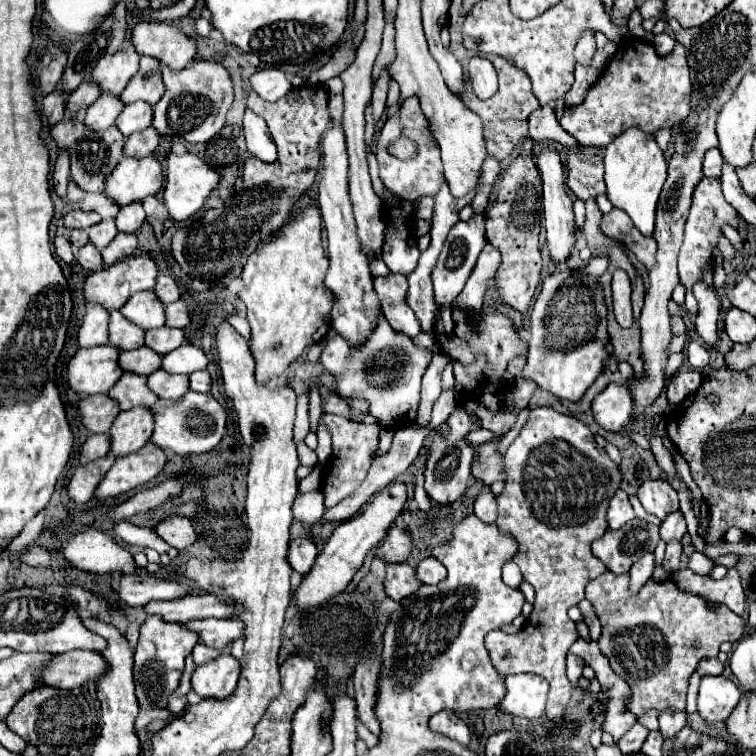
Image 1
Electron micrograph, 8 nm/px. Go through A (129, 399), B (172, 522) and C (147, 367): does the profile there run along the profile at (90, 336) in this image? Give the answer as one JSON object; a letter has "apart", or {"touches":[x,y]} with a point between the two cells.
{"A":"apart","B":"apart","C":"apart"}

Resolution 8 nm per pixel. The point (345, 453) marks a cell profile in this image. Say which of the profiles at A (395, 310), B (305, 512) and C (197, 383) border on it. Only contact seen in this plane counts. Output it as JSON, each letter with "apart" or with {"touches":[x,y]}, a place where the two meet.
{"A":"apart","B":{"touches":[323,498]},"C":"apart"}

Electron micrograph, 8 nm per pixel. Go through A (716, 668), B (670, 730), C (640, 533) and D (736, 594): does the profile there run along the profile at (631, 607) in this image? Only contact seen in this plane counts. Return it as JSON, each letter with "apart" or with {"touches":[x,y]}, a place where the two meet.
{"A":{"touches":[704,658]},"B":{"touches":[672,708]},"C":{"touches":[615,572]},"D":{"touches":[685,590]}}

